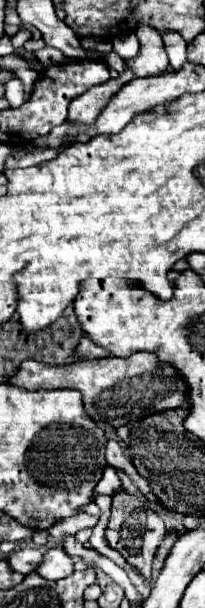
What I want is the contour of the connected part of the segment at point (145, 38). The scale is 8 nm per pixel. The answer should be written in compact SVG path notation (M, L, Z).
M138 25L136 37L140 39L140 55L134 59L126 59L128 71L114 79L114 83L128 83L132 77L150 77L160 75L168 69L168 55L164 51L162 35L158 29L150 29L150 25Z

